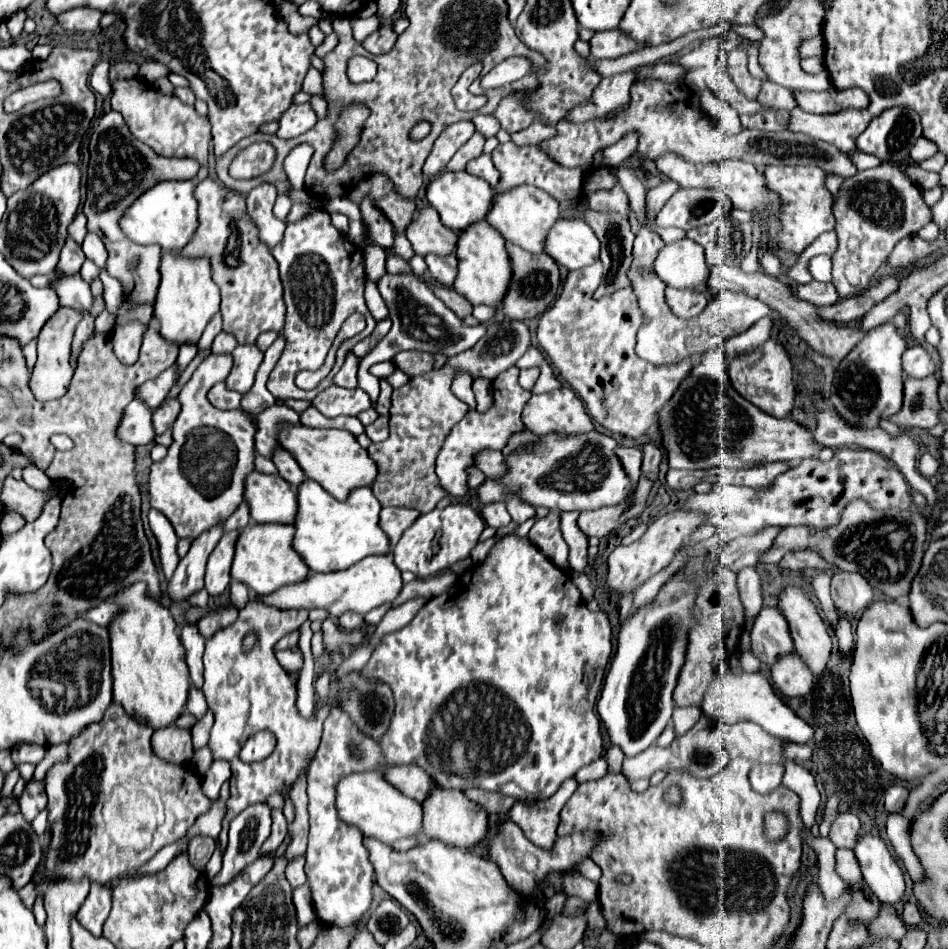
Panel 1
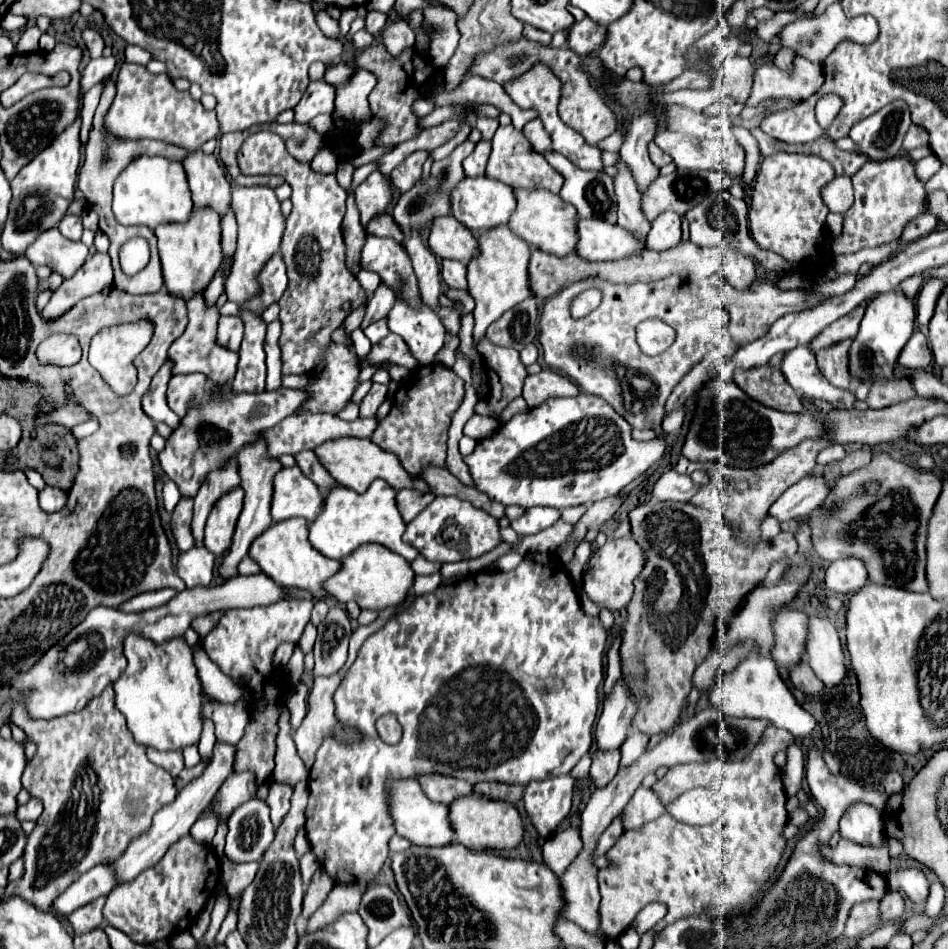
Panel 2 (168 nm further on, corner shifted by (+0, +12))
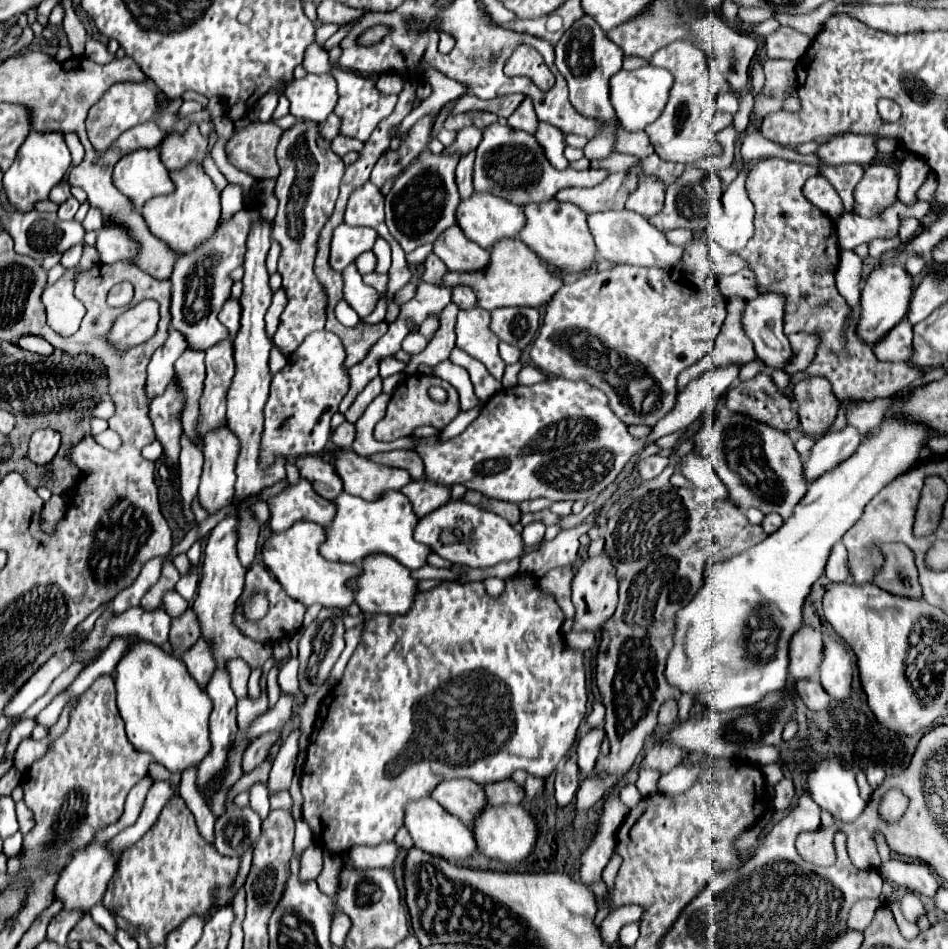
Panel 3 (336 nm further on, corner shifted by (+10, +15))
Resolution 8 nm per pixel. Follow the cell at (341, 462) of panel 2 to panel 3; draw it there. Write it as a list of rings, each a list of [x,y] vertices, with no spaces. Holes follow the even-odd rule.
[[[334,449],[334,453],[338,455],[334,467],[344,483],[344,491],[366,501],[376,501],[378,497],[382,497],[382,493],[388,493],[390,489],[400,491],[412,481],[406,469],[372,463],[370,459],[360,457],[348,449]]]

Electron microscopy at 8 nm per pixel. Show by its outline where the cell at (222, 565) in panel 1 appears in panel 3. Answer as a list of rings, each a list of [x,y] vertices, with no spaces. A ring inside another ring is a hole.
[[[224,423],[222,427],[218,429],[212,429],[206,433],[204,437],[204,473],[202,473],[202,479],[200,479],[200,489],[198,489],[198,495],[200,495],[200,503],[202,507],[212,515],[216,513],[218,509],[226,507],[232,497],[234,497],[234,481],[236,481],[236,473],[234,473],[234,465],[236,465],[236,459],[238,459],[238,437],[234,437],[234,433],[230,433],[230,427],[228,423]]]

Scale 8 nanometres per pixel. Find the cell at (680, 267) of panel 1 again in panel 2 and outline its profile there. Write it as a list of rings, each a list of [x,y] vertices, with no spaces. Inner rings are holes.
[[[666,212],[658,216],[652,222],[652,230],[648,234],[646,248],[654,252],[664,252],[668,248],[674,248],[682,242],[682,228],[680,228],[680,216],[674,212]]]

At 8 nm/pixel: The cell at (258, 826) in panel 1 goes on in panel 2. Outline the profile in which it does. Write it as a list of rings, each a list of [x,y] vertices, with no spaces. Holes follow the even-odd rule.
[[[254,796],[252,800],[240,804],[240,808],[236,808],[236,812],[228,818],[224,854],[236,864],[260,860],[272,840],[274,826],[268,816],[268,804],[266,800]]]

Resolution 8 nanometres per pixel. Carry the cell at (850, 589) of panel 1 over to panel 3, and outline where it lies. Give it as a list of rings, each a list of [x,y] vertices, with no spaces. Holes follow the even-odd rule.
[[[842,543],[834,545],[830,559],[826,563],[826,577],[834,583],[846,581],[850,577],[850,569],[848,569],[848,551]]]

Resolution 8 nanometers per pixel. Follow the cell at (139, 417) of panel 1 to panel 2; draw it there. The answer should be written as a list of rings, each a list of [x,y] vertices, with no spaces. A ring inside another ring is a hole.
[[[166,362],[152,378],[148,392],[142,396],[142,410],[154,422],[166,422],[170,428],[176,428],[180,424],[180,418],[166,404],[166,384],[170,378],[170,362]]]

